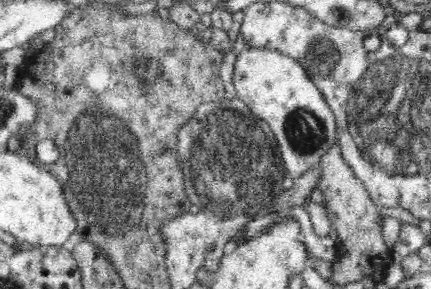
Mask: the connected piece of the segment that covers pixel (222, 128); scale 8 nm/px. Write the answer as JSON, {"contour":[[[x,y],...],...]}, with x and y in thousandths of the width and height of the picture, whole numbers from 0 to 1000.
{"contour":[[[517,336],[459,360],[441,415],[413,443],[411,550],[427,567],[429,675],[487,751],[636,747],[636,692],[657,664],[654,630],[668,599],[664,567],[619,422],[599,408],[561,346]]]}

